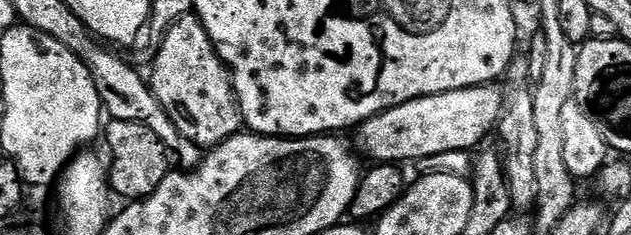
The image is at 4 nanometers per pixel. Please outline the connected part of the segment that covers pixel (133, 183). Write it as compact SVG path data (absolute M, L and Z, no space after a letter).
M112 120L104 127L103 142L109 145L109 154L113 159L107 162L107 177L112 193L124 200L140 200L151 196L159 184L171 172L169 149L143 124L131 124L131 120Z

